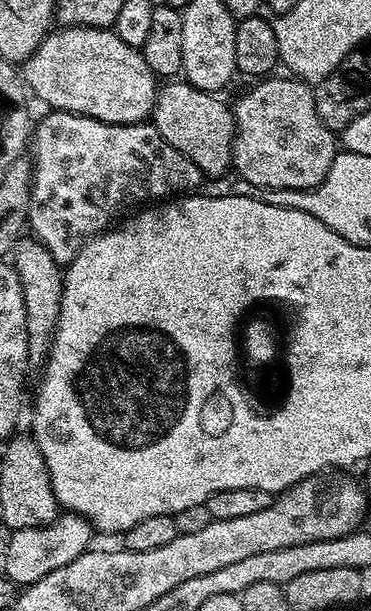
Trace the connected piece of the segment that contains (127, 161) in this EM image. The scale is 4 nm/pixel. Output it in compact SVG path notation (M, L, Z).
M49 111L46 112L46 114L46 117L43 118L42 121L38 120L36 124L34 124L31 134L33 185L29 188L29 216L27 218L27 229L32 236L43 243L43 247L47 247L49 254L51 254L54 260L57 261L57 264L62 267L68 266L69 262L75 259L77 252L80 251L89 240L97 236L98 233L105 232L105 230L110 228L114 223L120 222L130 211L137 211L142 207L148 206L150 203L161 203L166 199L173 199L178 195L189 195L194 191L200 190L197 188L200 187L201 181L203 182L203 175L199 171L199 167L195 167L195 163L191 163L191 159L187 159L187 155L175 151L175 147L171 147L171 143L167 143L167 139L163 139L163 135L159 135L159 131L151 123L142 123L139 125L112 125L111 123L103 123L99 119L84 117L78 113Z

